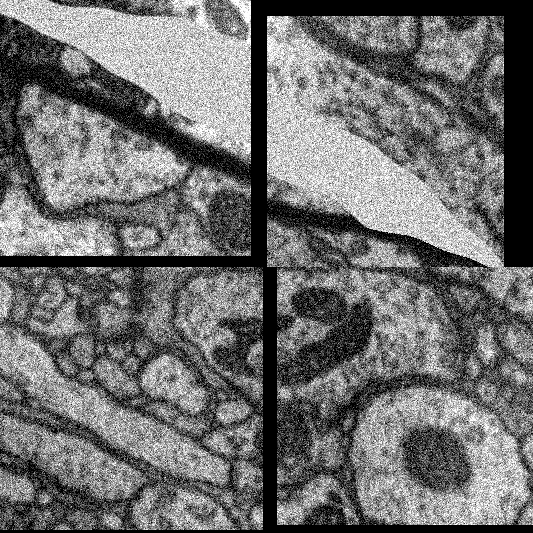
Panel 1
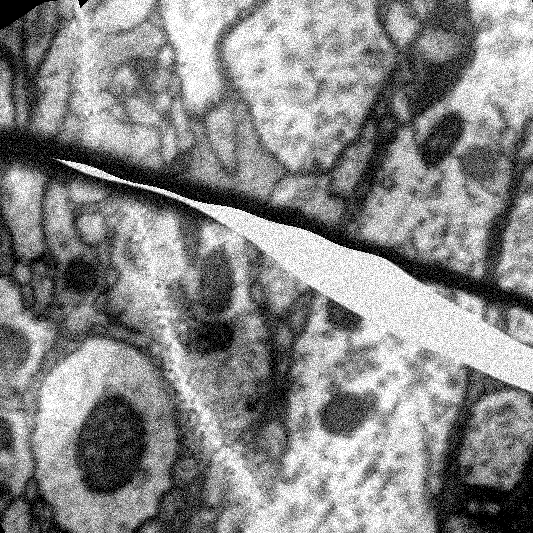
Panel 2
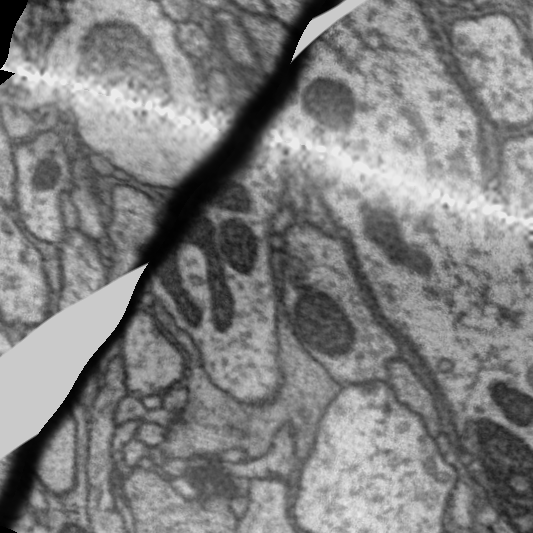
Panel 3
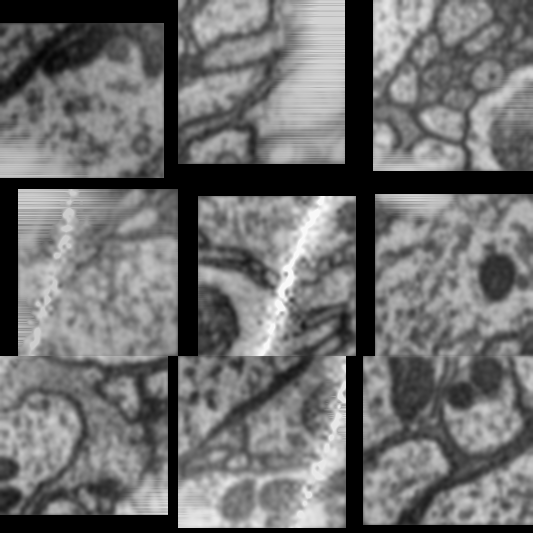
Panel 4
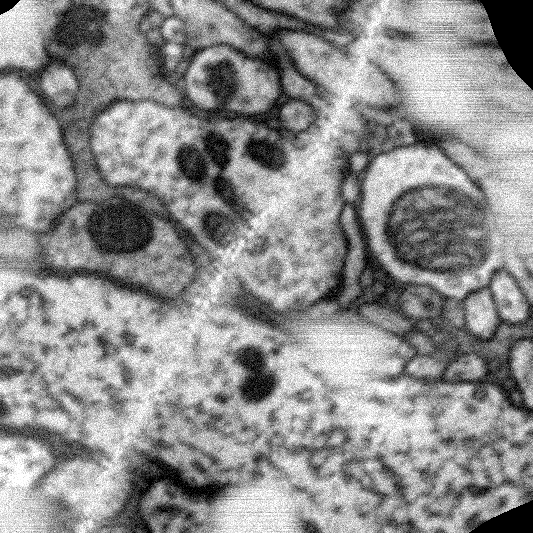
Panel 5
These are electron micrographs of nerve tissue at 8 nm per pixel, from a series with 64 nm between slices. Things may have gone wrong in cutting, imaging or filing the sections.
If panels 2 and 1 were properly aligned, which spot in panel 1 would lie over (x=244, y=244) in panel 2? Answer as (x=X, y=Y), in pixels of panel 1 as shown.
(x=292, y=271)

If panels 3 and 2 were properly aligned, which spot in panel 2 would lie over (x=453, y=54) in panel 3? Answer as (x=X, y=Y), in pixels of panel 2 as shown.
(x=458, y=451)

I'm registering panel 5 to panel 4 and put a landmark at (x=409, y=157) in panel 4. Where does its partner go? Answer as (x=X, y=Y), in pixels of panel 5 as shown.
(x=530, y=330)

